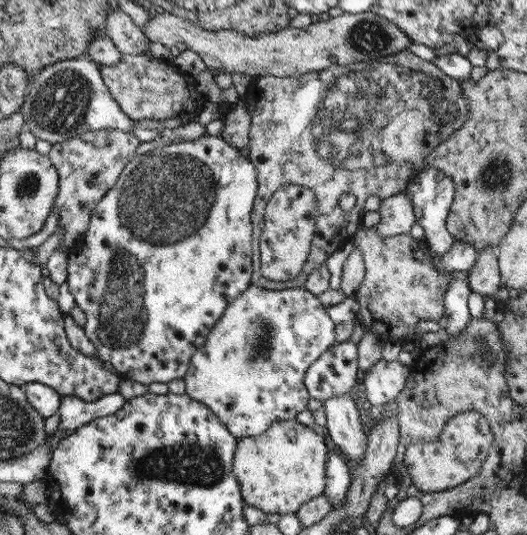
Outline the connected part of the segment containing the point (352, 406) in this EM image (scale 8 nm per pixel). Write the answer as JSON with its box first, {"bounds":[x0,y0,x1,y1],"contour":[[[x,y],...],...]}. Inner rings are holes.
{"bounds":[323,393,368,466],"contour":[[[351,393],[334,394],[323,402],[327,415],[326,427],[330,439],[339,451],[346,457],[350,466],[356,466],[364,458],[364,449],[368,437],[364,433],[360,413]]]}

